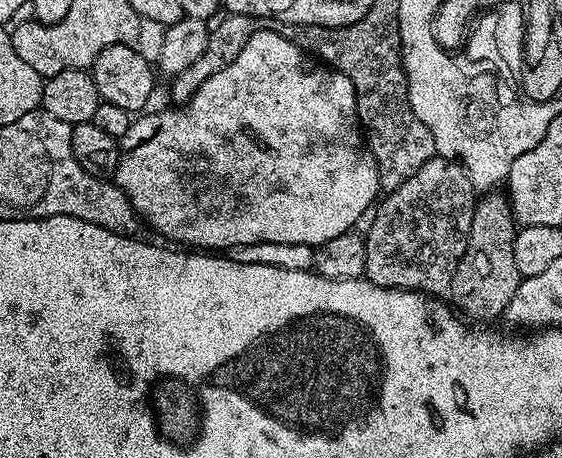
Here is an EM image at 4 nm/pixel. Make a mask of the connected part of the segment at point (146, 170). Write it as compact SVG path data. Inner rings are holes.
M272 28L252 34L247 44L243 44L239 56L235 56L235 60L231 60L227 68L203 80L201 87L189 98L184 108L173 109L177 110L157 110L154 114L145 112L130 121L129 131L119 139L121 158L117 162L115 171L117 186L131 200L137 217L144 220L151 229L158 230L163 237L170 238L173 241L170 243L180 244L185 248L196 248L201 252L231 252L236 246L264 242L307 244L316 248L327 240L335 240L339 236L350 233L356 227L353 225L365 213L368 215L371 207L378 201L381 173L377 171L377 161L374 160L368 148L367 139L361 128L355 84L351 84L346 74L310 56L301 47L296 46L290 38L276 34Z

